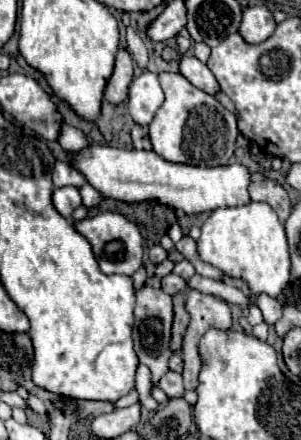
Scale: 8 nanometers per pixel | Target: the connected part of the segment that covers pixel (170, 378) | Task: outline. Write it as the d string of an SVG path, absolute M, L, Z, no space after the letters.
M168 370L168 372L160 378L160 382L158 382L156 386L160 386L160 388L168 394L168 398L176 398L176 396L182 396L182 394L184 394L182 374L178 374L178 372L174 372L174 370Z

